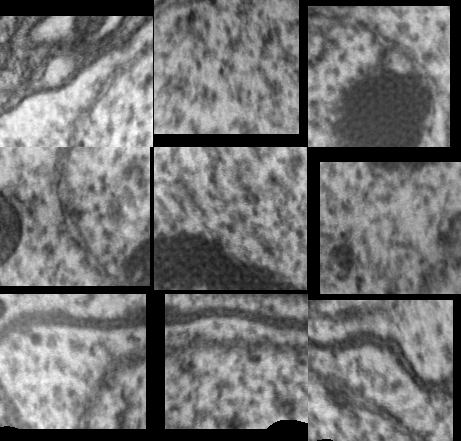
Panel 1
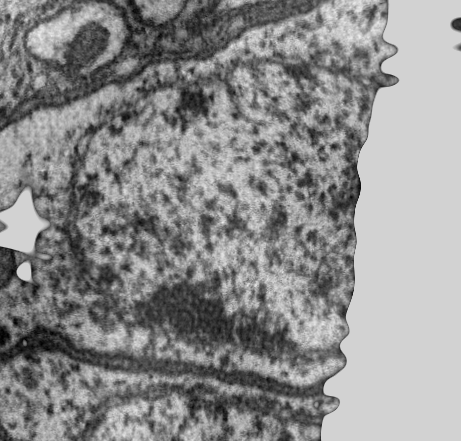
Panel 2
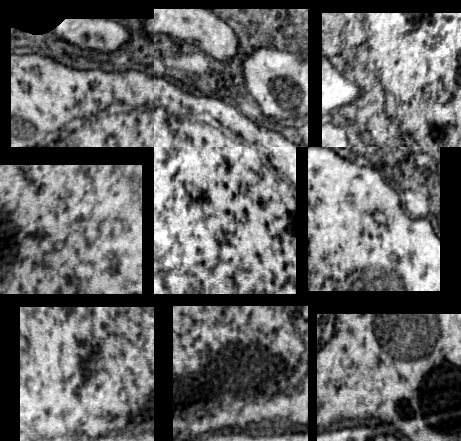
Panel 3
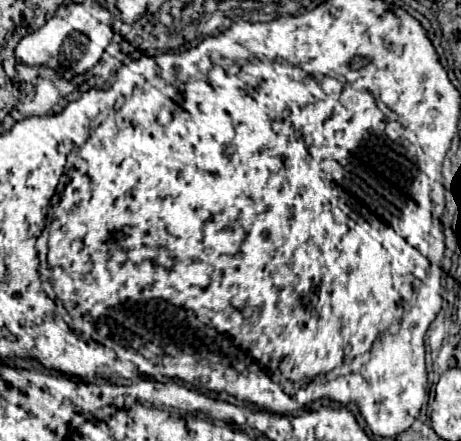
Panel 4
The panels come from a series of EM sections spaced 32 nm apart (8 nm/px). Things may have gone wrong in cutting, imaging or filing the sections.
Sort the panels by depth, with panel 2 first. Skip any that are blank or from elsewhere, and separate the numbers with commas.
2, 4, 1, 3

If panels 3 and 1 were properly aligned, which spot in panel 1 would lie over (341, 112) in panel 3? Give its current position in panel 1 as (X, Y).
(51, 45)

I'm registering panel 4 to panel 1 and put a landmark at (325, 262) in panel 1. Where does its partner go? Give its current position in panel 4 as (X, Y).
(288, 306)

